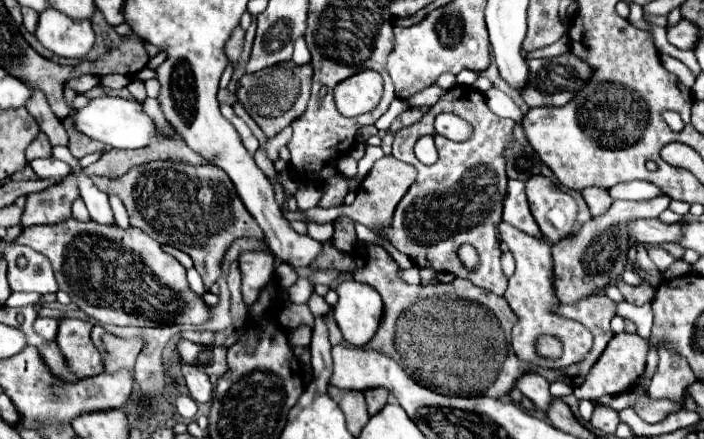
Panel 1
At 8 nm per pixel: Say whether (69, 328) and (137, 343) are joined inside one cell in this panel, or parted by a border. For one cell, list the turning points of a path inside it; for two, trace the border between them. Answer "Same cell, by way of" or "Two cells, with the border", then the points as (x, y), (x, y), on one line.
Two cells, with the border (96, 325), (93, 328), (93, 331), (91, 332), (91, 338), (94, 342), (94, 345), (100, 350), (103, 359), (103, 364), (105, 365), (105, 372)

